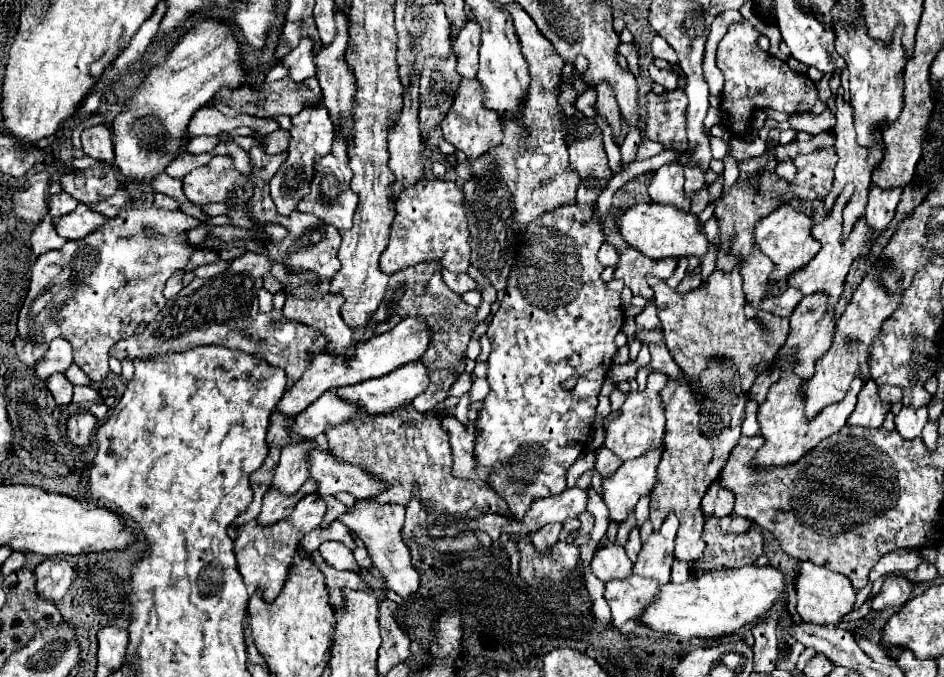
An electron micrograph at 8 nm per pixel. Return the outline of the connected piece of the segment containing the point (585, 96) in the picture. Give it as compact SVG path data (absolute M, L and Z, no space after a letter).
M588 86L587 90L576 97L576 106L589 118L595 118L596 112L593 106L597 99L597 92L595 88Z

